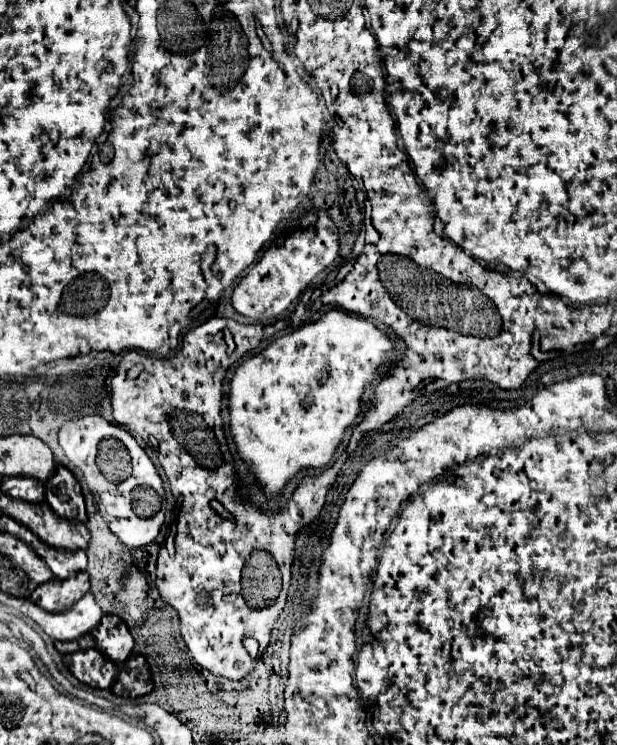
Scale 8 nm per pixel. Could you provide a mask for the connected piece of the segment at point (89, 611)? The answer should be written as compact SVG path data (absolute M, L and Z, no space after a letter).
M86 593L84 599L80 599L78 603L74 603L72 609L64 611L64 613L48 613L40 617L40 621L46 623L46 627L42 627L46 631L48 637L56 639L56 641L76 641L80 637L84 637L86 633L90 633L100 619L104 617L102 609L96 605L94 595Z

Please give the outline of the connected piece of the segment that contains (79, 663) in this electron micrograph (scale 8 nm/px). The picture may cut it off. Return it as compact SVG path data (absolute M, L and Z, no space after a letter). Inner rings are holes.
M86 649L86 651L76 651L70 657L70 671L72 675L94 687L94 689L108 689L112 687L116 675L118 675L118 667L114 665L114 661L110 661L104 653L96 651L96 649Z

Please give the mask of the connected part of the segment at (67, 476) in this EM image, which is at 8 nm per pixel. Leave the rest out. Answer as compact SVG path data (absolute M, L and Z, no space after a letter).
M60 465L56 473L46 481L46 501L56 515L86 523L86 505L80 493L80 483L66 467Z

